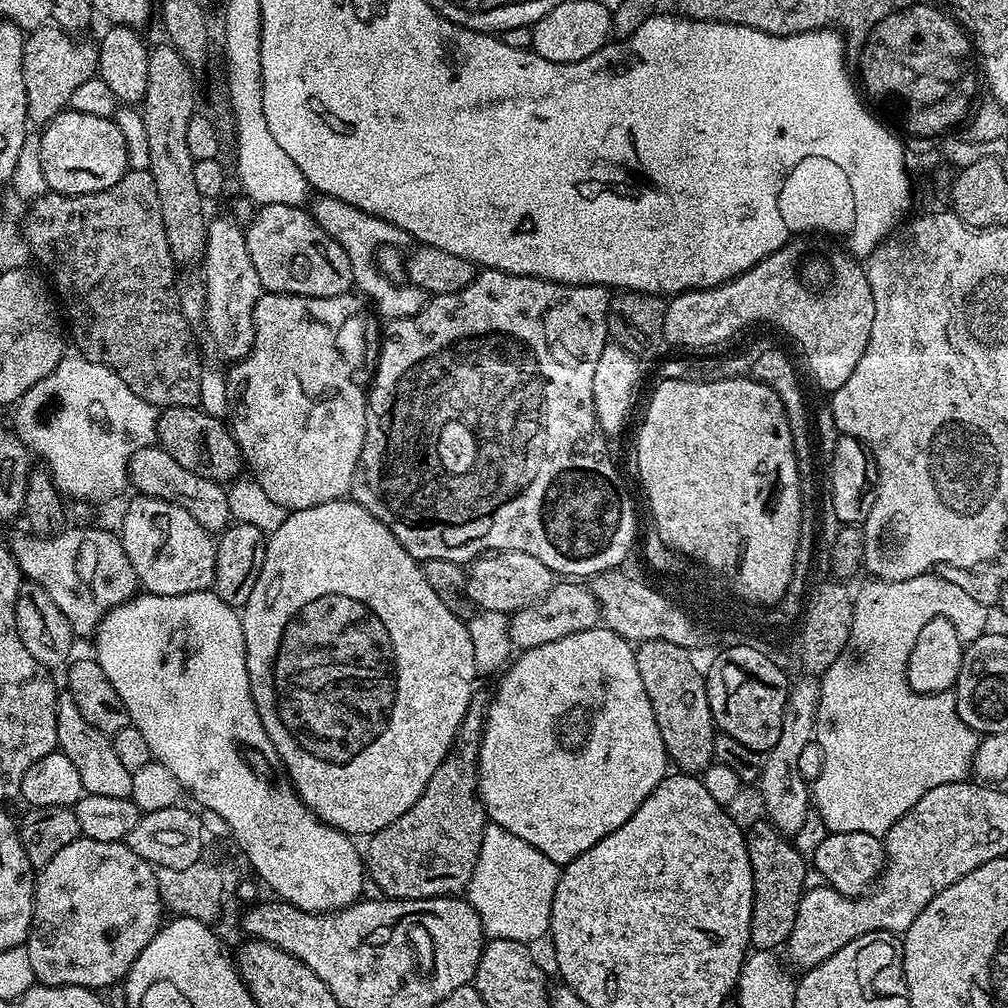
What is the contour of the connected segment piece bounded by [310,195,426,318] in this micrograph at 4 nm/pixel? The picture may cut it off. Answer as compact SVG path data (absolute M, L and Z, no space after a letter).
M317 195L315 199L311 201L313 204L310 204L312 216L318 222L318 226L322 226L322 230L326 230L326 234L334 238L334 242L338 242L342 250L346 250L346 258L350 258L352 267L352 283L355 291L361 297L369 296L384 318L412 316L422 308L426 296L424 291L413 288L407 283L392 280L374 266L374 257L381 247L384 245L403 246L402 244L409 243L408 233L382 218L366 214L362 209L356 208L345 200L322 195Z

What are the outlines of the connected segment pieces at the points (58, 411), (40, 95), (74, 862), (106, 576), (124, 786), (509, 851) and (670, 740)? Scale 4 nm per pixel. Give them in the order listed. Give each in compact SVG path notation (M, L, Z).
M75 350L63 355L50 374L26 390L18 408L20 441L29 453L44 459L43 467L52 477L56 488L68 498L104 500L107 496L118 495L124 484L126 488L129 483L128 463L132 455L156 444L157 408L150 402L142 402L142 398L138 398L134 390L130 390L130 386L118 378L118 374L98 362L90 362Z
M49 22L43 28L27 33L22 54L22 78L26 82L28 118L33 125L43 126L59 112L68 108L70 94L82 86L96 71L96 48L88 44L75 44L73 37Z
M87 838L70 842L70 846L63 848L45 868L39 869L36 877L36 897L32 903L32 929L28 931L26 941L26 947L30 954L30 966L34 966L37 981L50 986L82 986L93 990L107 990L112 985L119 985L127 976L130 966L134 966L134 958L138 958L138 954L142 954L142 950L146 950L150 938L154 938L154 934L162 927L162 919L160 920L162 903L156 871L157 869L153 868L151 864L138 858L138 854L134 854L134 850L130 850L127 843L98 842Z
M68 526L55 536L25 535L18 537L14 545L21 577L50 594L54 606L66 614L73 637L91 637L110 609L137 595L134 566L130 566L130 558L126 558L126 550L115 531Z
M64 694L56 702L56 729L58 730L58 748L74 762L78 775L82 778L85 793L110 794L111 796L127 796L131 794L132 774L122 766L118 754L114 754L111 739L102 730L90 726L86 718L82 718L82 710L74 706L72 697Z
M489 823L482 834L478 862L466 889L466 899L474 906L488 940L513 940L531 945L549 935L550 910L558 886L561 865L550 862L530 842L522 842L510 830Z
M642 640L635 645L634 651L638 674L642 674L642 686L646 686L646 698L650 698L669 761L679 771L703 773L703 768L713 763L714 742L718 735L712 722L705 673L692 661L693 653L682 646L674 646L674 642Z

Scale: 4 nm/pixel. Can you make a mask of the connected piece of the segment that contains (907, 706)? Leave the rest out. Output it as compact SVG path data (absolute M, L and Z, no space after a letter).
M925 574L905 580L872 578L869 581L869 584L860 593L858 591L855 593L852 601L850 638L846 642L842 654L838 654L834 664L826 669L819 681L820 701L817 702L814 740L816 744L820 743L820 752L824 755L824 761L820 764L820 773L817 774L816 781L811 781L810 800L814 805L815 815L820 816L829 832L861 832L862 834L883 837L890 830L890 826L894 826L894 822L898 822L898 818L902 818L902 814L906 814L906 810L910 810L910 806L914 806L914 802L918 802L918 798L922 798L922 794L926 794L926 790L934 790L934 786L953 784L964 780L972 772L972 759L980 745L981 733L975 732L973 728L966 726L966 722L962 722L962 718L958 718L956 698L951 691L916 692L910 687L908 684L908 659L910 658L910 650L914 646L914 638L918 638L918 630L922 630L922 626L926 626L926 622L930 618L980 616L985 614L986 607L977 599L970 598L970 595L966 594L961 586L954 586L954 583L948 582L939 574Z

